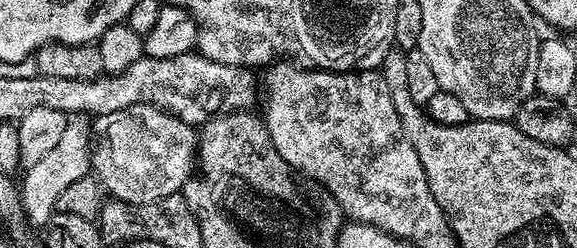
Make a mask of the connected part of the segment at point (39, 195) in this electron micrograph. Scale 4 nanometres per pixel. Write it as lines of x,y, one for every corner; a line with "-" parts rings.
71,118
64,129
64,137
60,137
56,149
49,151
41,161
36,161
36,165
25,168
23,175
26,176
20,179
24,213
35,228
45,228
46,222
54,216
60,193
64,193
64,189
68,189
68,185
72,185
72,181
80,181
91,174
92,139
88,134
87,124
85,127
82,122
81,118

